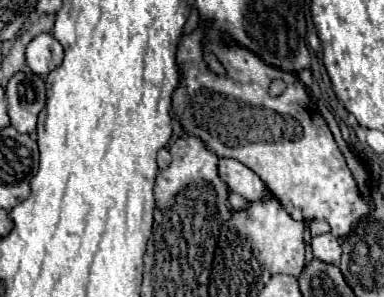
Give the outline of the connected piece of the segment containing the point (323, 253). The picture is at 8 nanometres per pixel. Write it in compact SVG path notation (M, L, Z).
M321 233L311 239L313 255L325 263L337 263L341 257L341 245L331 233Z

